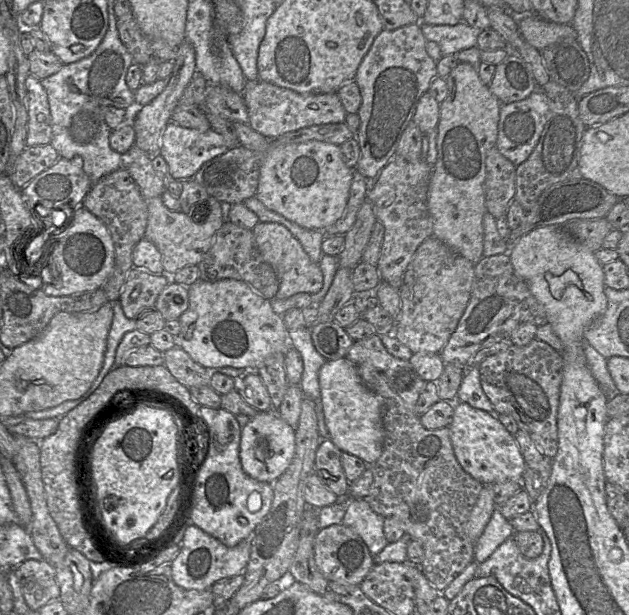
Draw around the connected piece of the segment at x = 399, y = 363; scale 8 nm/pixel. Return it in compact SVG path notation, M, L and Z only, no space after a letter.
M378 334L354 341L346 358L354 363L365 386L384 399L383 451L376 462L368 465L373 473L374 481L370 494L363 499L369 503L374 512L382 517L397 519L405 534L409 534L412 539L421 543L424 549L424 559L419 568L429 583L441 593L474 561L475 544L466 534L466 523L483 484L469 475L456 459L449 426L429 430L422 425L421 416L416 414L415 406L427 382L417 374L410 361L392 356Z

